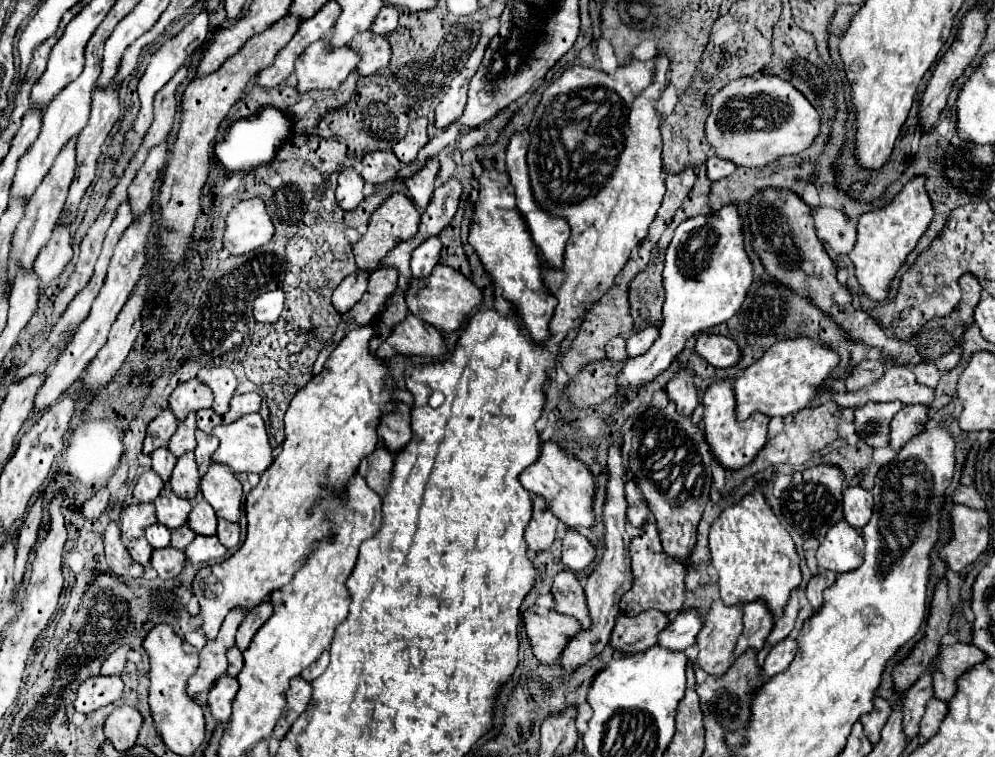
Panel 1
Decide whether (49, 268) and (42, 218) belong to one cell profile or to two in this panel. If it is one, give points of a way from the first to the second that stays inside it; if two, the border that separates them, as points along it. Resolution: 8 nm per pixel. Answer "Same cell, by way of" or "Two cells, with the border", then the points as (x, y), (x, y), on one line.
Two cells, with the border (33, 267), (39, 252), (47, 245), (56, 223), (59, 222)

